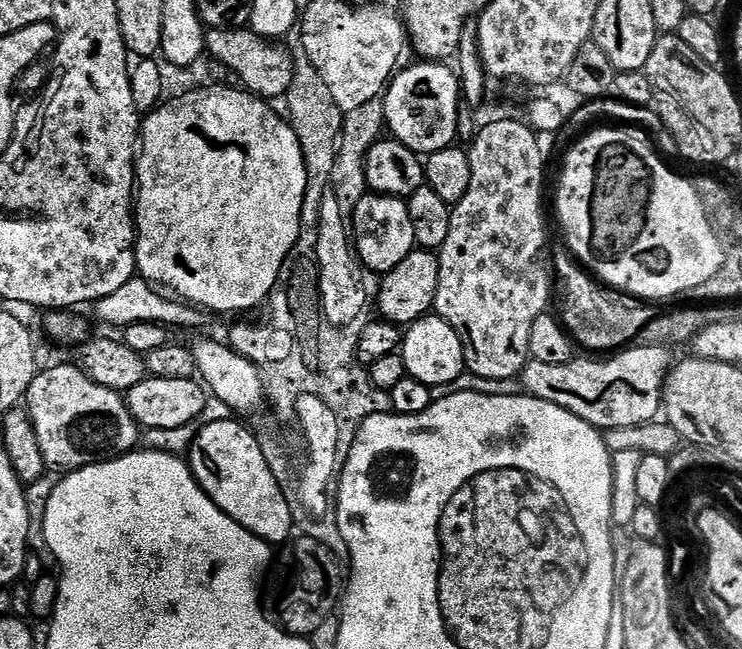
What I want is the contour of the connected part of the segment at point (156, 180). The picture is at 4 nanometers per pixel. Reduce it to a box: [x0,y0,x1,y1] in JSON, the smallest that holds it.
[134,87,307,313]

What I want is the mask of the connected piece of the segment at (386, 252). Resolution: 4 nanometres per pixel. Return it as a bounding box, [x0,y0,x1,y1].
[350,194,417,274]

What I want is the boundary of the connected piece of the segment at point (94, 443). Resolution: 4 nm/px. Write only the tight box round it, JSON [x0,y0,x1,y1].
[26,363,142,470]

